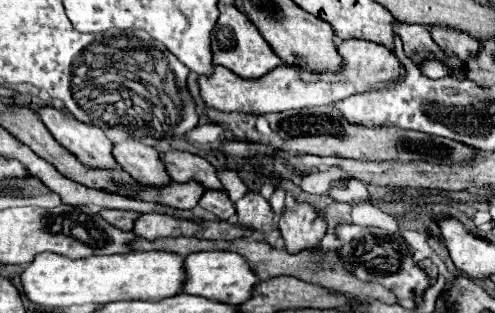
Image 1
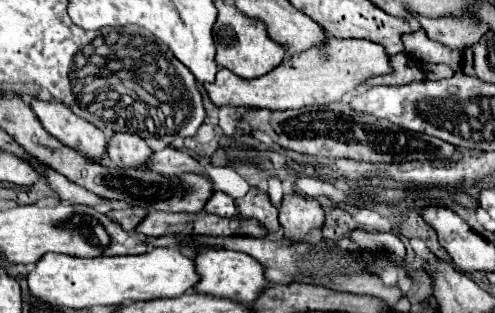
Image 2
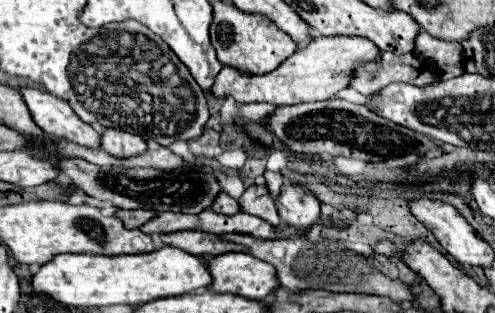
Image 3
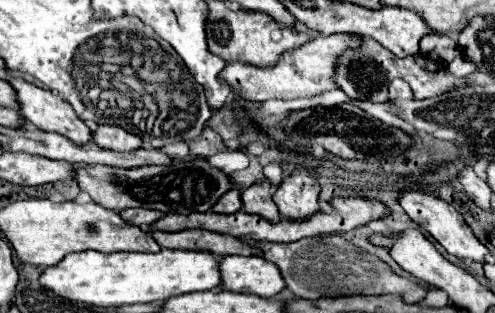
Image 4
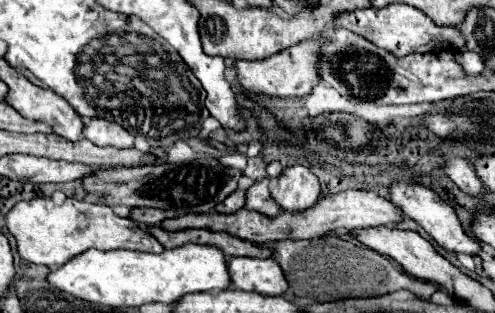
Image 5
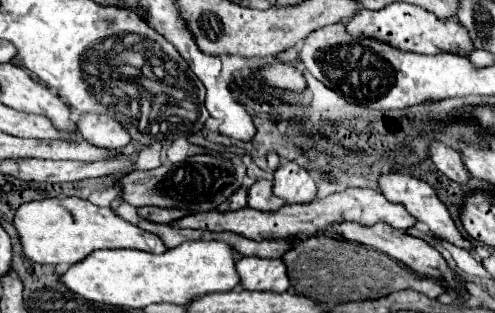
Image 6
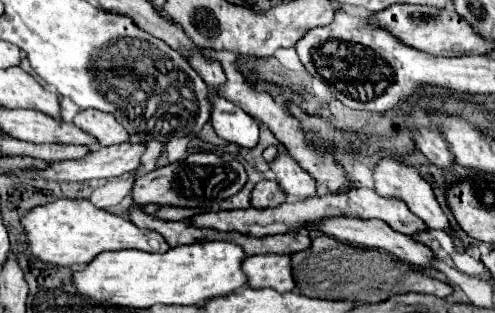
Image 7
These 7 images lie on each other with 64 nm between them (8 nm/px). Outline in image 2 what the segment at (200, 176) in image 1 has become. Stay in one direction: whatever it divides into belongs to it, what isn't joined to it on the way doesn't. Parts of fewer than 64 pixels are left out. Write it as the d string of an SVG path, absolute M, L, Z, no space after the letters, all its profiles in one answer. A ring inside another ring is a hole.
M164 148L160 152L154 152L150 168L162 176L182 176L186 172L194 172L210 180L206 168L196 158L192 158L186 150L178 150L178 148Z

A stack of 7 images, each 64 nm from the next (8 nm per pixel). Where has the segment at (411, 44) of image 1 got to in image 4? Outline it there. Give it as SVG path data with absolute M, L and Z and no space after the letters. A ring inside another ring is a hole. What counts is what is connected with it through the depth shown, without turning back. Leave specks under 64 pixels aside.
M428 34L420 40L420 52L422 52L422 56L428 56L428 58L448 64L460 54L460 48L458 48L456 40L452 40L450 36Z

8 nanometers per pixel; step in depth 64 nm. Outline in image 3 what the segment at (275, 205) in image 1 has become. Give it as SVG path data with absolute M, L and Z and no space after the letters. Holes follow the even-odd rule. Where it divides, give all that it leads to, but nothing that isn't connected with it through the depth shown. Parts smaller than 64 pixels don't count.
M266 170L264 172L264 178L266 178L266 186L268 186L268 192L272 196L272 200L278 200L280 196L280 190L282 190L282 174L280 172L272 172L272 170Z

